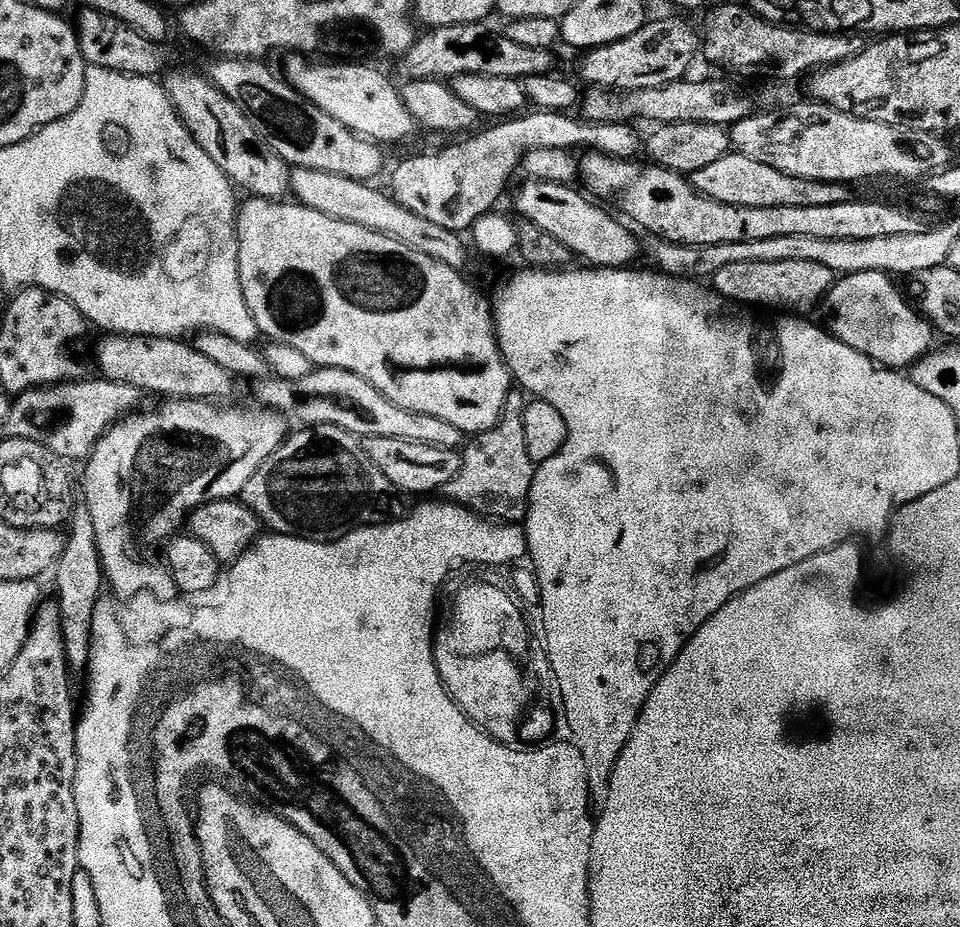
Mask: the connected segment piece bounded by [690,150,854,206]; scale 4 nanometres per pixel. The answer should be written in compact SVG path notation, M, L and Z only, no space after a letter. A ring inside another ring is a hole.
M735 150L718 158L711 166L691 173L690 183L706 198L730 206L838 206L854 196L853 189L847 184L787 176L774 170L774 166L762 166L762 162L754 162L754 158L746 158Z

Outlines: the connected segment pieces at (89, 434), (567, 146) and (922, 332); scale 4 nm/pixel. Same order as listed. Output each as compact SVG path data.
M81 378L19 393L4 424L3 435L6 438L25 435L28 440L36 441L58 454L65 462L87 461L108 429L131 417L139 409L136 407L142 399L140 389L134 386L103 378L88 379Z
M532 110L529 116L524 115L493 123L496 124L493 128L477 131L461 139L464 140L461 144L452 144L441 152L412 156L402 161L392 176L392 199L437 226L464 234L475 220L487 216L497 207L508 179L518 172L530 150L587 150L601 152L615 160L630 161L635 161L639 157L636 155L642 152L642 136L628 122L593 124L583 118L575 120L575 115L567 112L543 110Z
M887 272L844 276L828 291L822 308L828 311L827 331L836 339L883 367L904 370L933 351L934 328L906 299L905 289L903 292L896 284Z

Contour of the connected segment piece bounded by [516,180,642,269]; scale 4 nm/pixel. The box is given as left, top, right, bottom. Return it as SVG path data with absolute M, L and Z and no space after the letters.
M528 180L520 188L520 193L516 196L516 208L521 212L523 219L532 223L534 226L540 227L551 237L556 238L558 242L569 248L573 257L582 259L589 265L597 268L622 268L627 269L636 260L636 255L641 255L642 244L636 241L637 233L633 231L627 223L619 224L614 217L608 212L603 212L599 208L599 203L593 202L587 195L579 196L575 187L566 184L547 184L546 182L538 182L537 180Z

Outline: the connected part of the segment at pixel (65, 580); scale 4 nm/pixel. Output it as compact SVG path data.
M83 500L75 505L68 530L70 534L67 535L66 547L54 570L54 577L56 576L56 588L59 594L56 600L63 618L67 662L69 669L75 673L83 669L85 671L91 663L91 642L94 635L93 612L104 590L104 575L100 564L100 553L96 548L93 518L90 516L88 504Z

